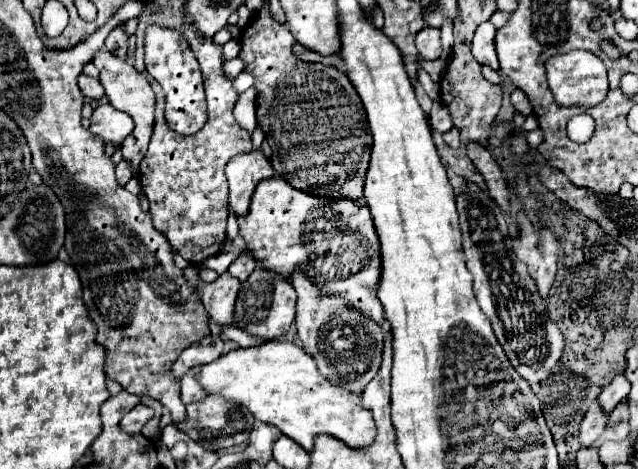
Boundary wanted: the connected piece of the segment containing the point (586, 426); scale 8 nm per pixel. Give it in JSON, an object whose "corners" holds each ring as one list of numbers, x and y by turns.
{"corners":[[595,400,593,406,585,412,585,416,581,420,581,434,579,434,581,444,583,446,591,446,601,436,605,424,607,424,607,412]]}

